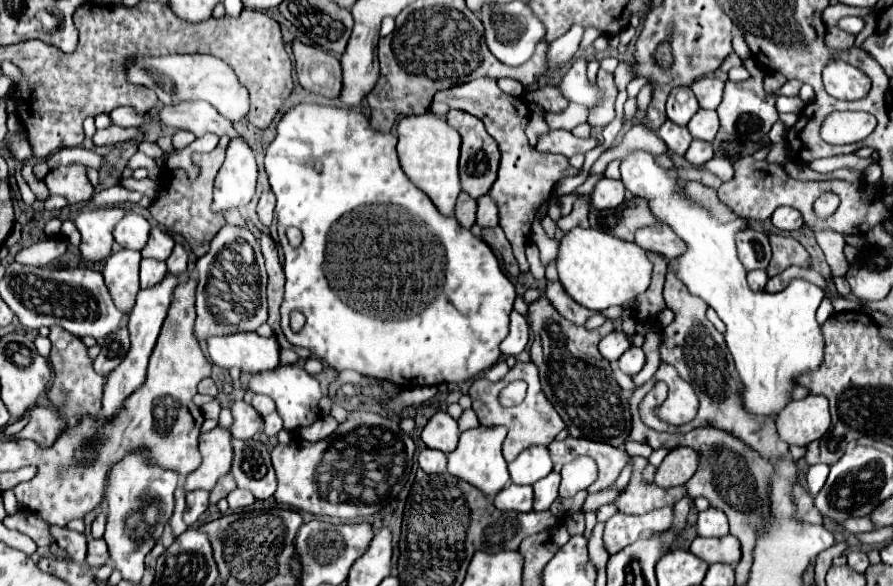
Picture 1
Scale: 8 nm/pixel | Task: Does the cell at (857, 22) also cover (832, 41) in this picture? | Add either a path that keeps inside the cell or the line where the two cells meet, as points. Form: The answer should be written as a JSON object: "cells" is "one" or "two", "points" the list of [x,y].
{"cells":"two","points":[[835,24],[836,26],[839,26],[842,30],[845,30],[847,33],[852,33],[856,36]]}

